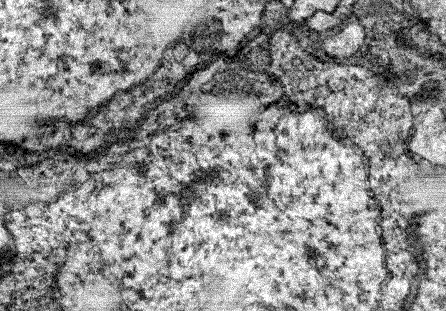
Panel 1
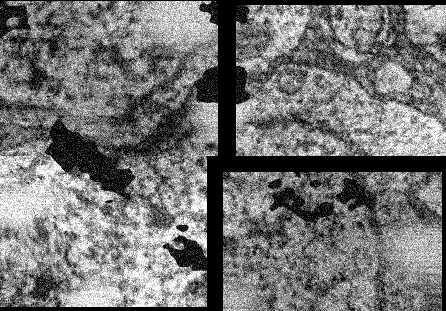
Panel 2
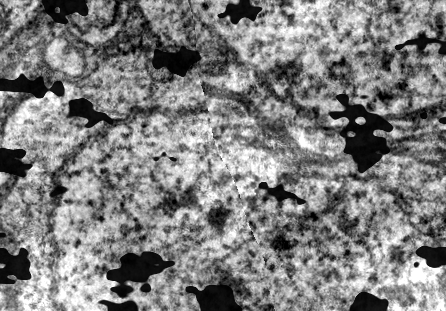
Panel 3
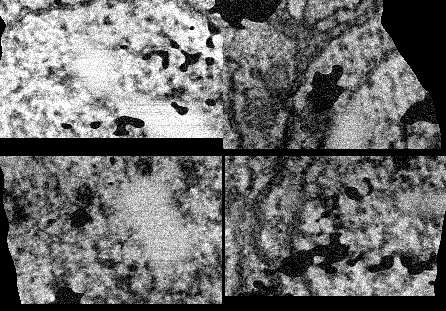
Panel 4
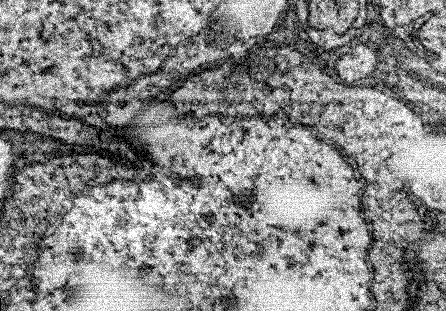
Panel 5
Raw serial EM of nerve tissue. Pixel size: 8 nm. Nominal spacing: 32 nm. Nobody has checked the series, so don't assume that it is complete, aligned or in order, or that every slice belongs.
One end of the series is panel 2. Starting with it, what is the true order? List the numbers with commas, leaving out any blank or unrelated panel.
2, 3, 5, 4, 1

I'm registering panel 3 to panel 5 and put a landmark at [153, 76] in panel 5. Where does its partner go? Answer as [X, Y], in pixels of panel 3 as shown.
[278, 101]

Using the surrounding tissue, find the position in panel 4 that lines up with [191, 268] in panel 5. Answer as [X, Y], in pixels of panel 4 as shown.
[124, 228]

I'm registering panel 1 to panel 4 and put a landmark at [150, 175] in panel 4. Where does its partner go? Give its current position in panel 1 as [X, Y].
[215, 213]

